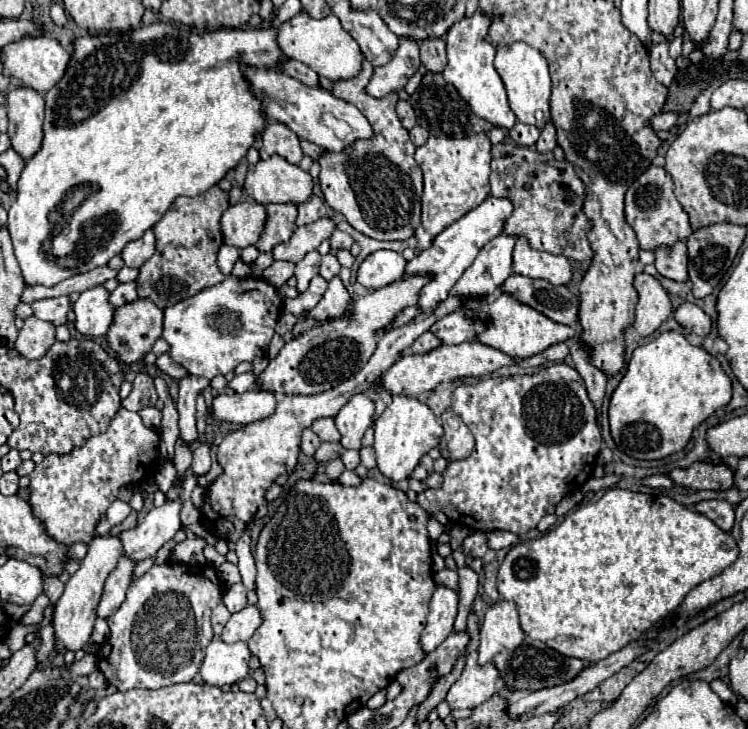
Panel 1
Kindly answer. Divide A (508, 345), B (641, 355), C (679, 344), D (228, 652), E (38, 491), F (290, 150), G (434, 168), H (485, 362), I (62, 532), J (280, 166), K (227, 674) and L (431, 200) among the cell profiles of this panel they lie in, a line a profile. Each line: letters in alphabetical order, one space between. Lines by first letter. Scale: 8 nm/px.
A
B C
D K
E I
F
G L
H
J

